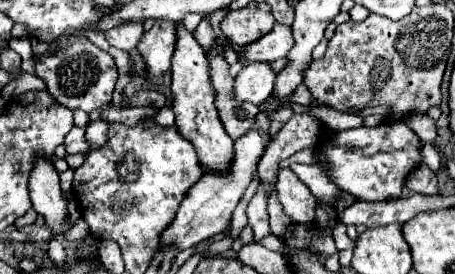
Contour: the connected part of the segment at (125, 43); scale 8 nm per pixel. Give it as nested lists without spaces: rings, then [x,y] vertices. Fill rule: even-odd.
[[[135,21],[135,25],[117,25],[115,29],[105,33],[105,39],[109,41],[109,45],[123,49],[123,51],[133,51],[135,45],[141,41],[143,37],[143,25],[139,25]]]

